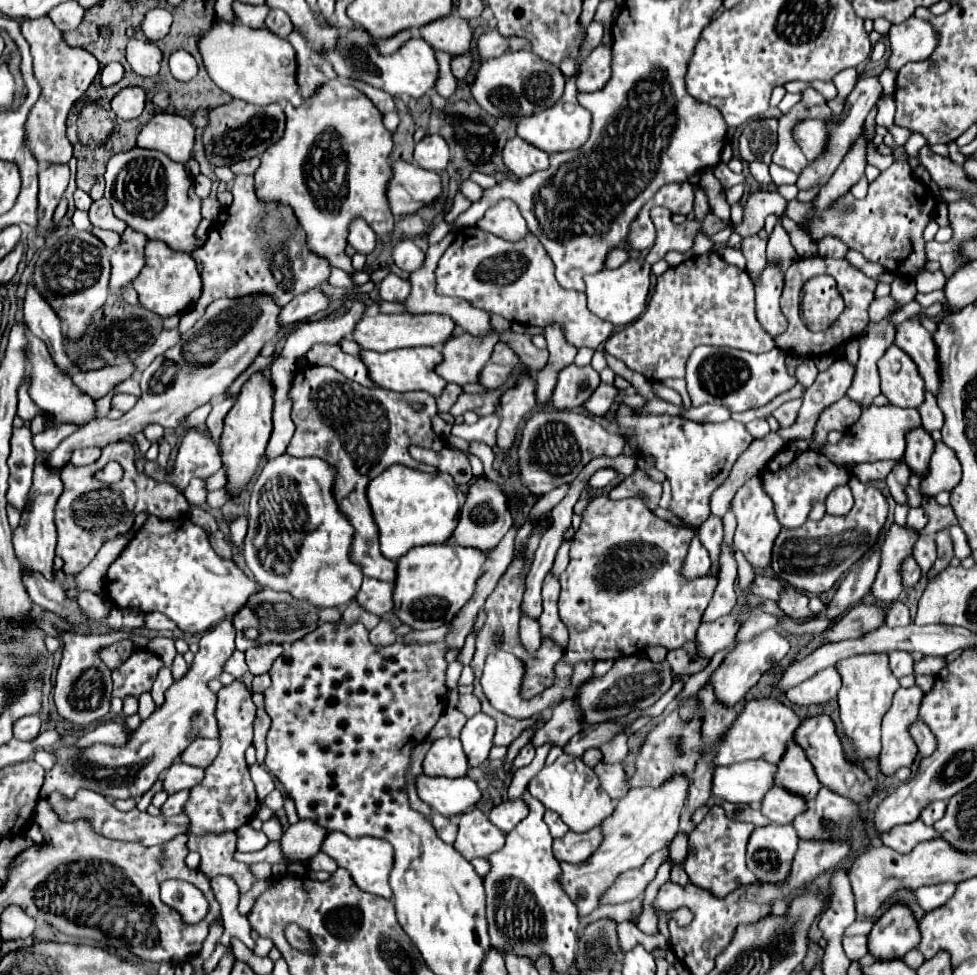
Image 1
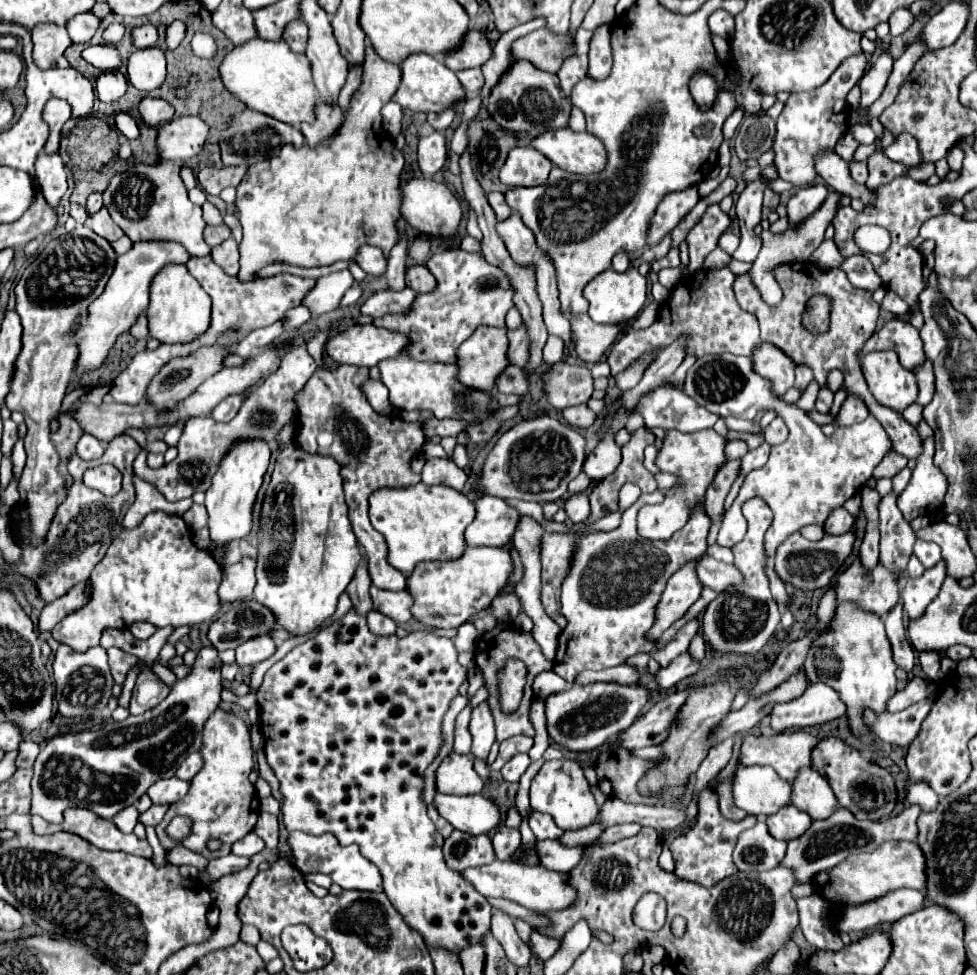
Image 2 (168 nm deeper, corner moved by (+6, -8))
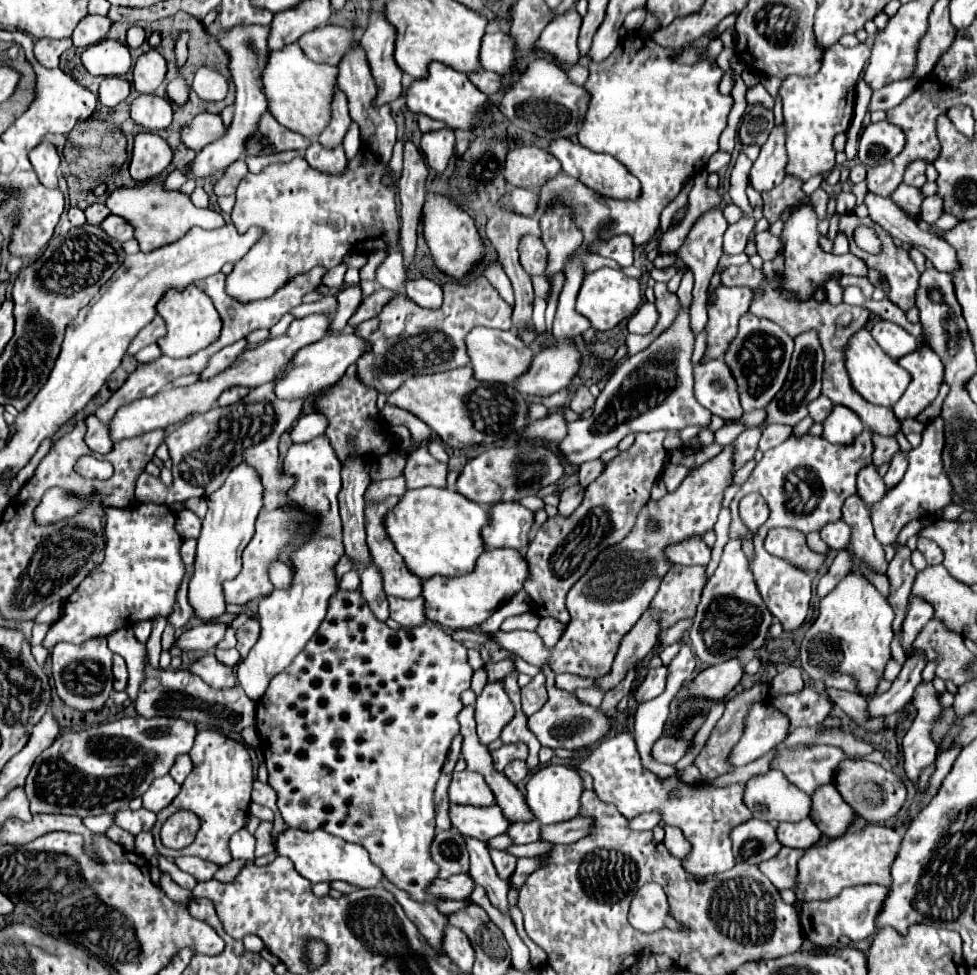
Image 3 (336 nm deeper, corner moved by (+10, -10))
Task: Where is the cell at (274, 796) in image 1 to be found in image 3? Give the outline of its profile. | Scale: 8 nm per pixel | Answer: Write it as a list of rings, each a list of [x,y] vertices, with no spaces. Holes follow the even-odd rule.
[[[255,779],[253,783],[252,801],[276,811],[276,791],[270,785],[260,783],[258,779]]]

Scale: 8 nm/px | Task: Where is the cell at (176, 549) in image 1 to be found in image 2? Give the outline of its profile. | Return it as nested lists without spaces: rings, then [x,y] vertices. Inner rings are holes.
[[[164,511],[148,513],[148,517],[144,517],[140,525],[136,525],[134,529],[122,529],[116,541],[112,541],[104,559],[94,567],[90,575],[90,583],[92,583],[90,601],[78,611],[64,617],[54,627],[52,637],[58,643],[66,643],[76,651],[84,651],[100,643],[104,629],[126,629],[128,625],[138,621],[148,621],[154,627],[166,627],[166,625],[194,627],[216,615],[220,607],[218,595],[216,595],[220,579],[222,579],[220,565],[212,559],[208,551],[200,551],[192,543],[192,533],[188,525],[182,521],[182,517],[168,515]]]

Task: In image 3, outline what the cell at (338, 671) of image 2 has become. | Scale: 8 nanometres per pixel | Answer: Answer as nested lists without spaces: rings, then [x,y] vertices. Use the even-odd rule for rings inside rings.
[[[338,589],[338,593],[332,595],[332,603],[328,607],[328,615],[324,623],[306,643],[304,651],[292,661],[292,665],[270,681],[266,693],[256,705],[256,731],[260,735],[260,745],[266,757],[270,785],[278,793],[278,809],[280,809],[284,823],[288,827],[298,827],[304,831],[324,829],[336,837],[342,837],[344,841],[362,845],[370,853],[370,861],[376,863],[376,867],[380,867],[380,871],[392,885],[406,891],[410,899],[414,901],[428,901],[432,905],[438,905],[438,899],[428,893],[432,881],[438,877],[438,871],[440,871],[440,867],[430,857],[430,845],[434,839],[434,829],[436,829],[432,793],[440,777],[440,769],[444,765],[450,741],[458,733],[458,713],[462,711],[460,707],[464,707],[460,701],[460,693],[470,687],[472,673],[474,671],[468,665],[466,649],[458,641],[454,641],[450,633],[446,633],[442,627],[436,627],[434,623],[424,623],[424,625],[416,625],[410,629],[394,631],[386,623],[380,623],[370,613],[368,605],[360,597],[360,591],[348,593],[348,591]]]

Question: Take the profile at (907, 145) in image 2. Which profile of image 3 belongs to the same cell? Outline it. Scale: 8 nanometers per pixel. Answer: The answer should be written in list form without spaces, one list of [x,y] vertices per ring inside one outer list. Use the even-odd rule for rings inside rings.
[[[888,121],[870,123],[858,143],[858,157],[862,165],[874,167],[892,161],[906,145],[904,131]]]

